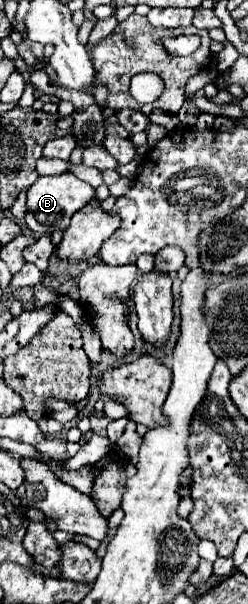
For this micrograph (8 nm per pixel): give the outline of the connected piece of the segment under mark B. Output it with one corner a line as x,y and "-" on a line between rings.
73,173
53,175
53,177
39,177
27,191
27,227
37,235
51,235
53,231
65,231
75,211
85,207
95,197
95,189
77,179

